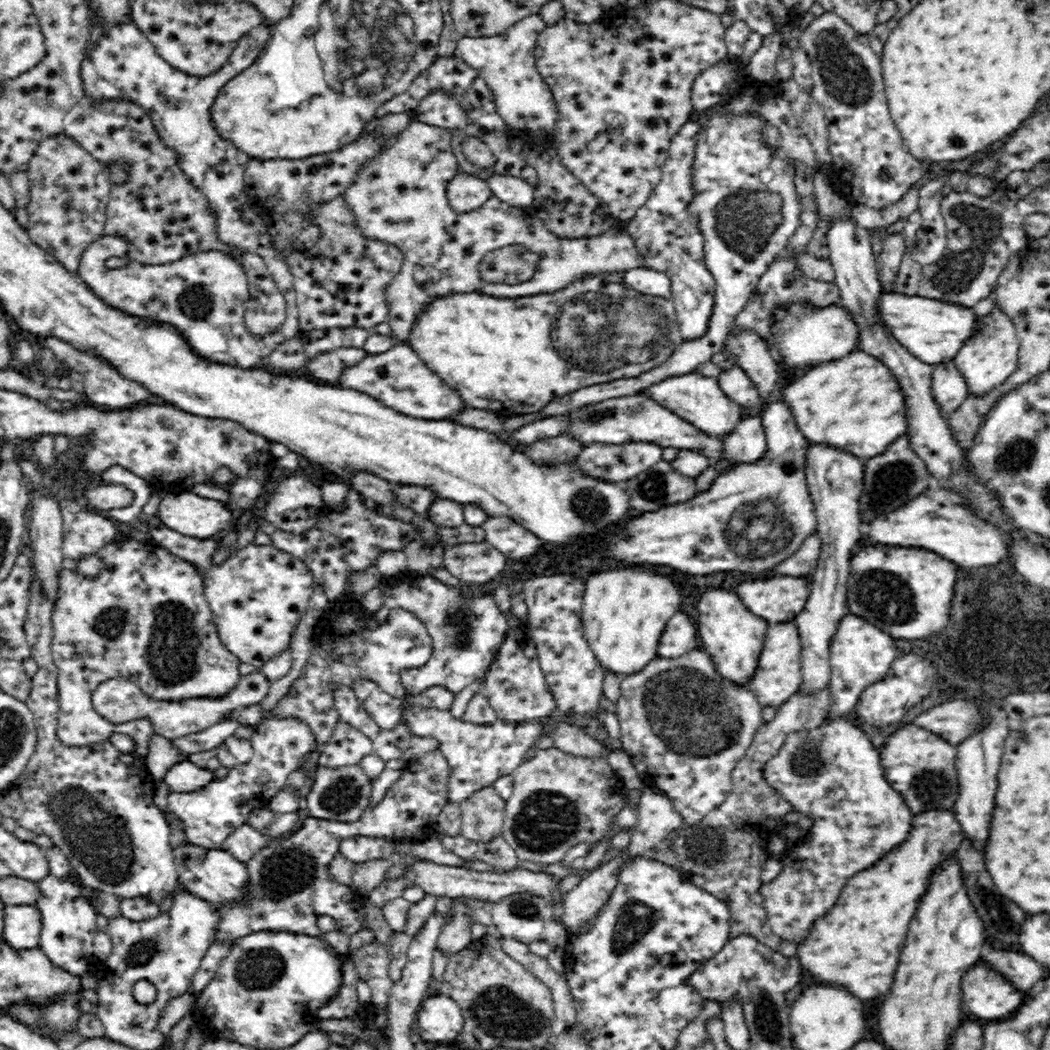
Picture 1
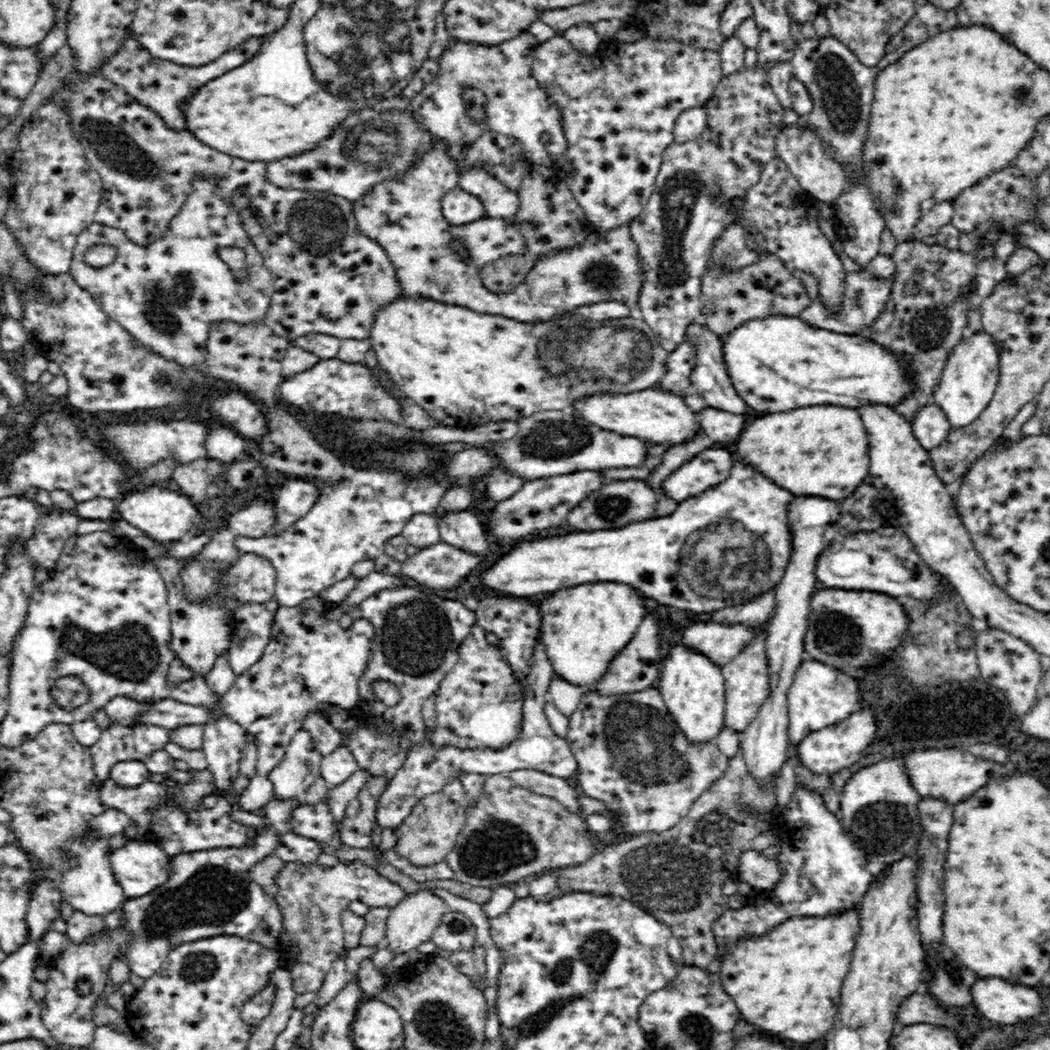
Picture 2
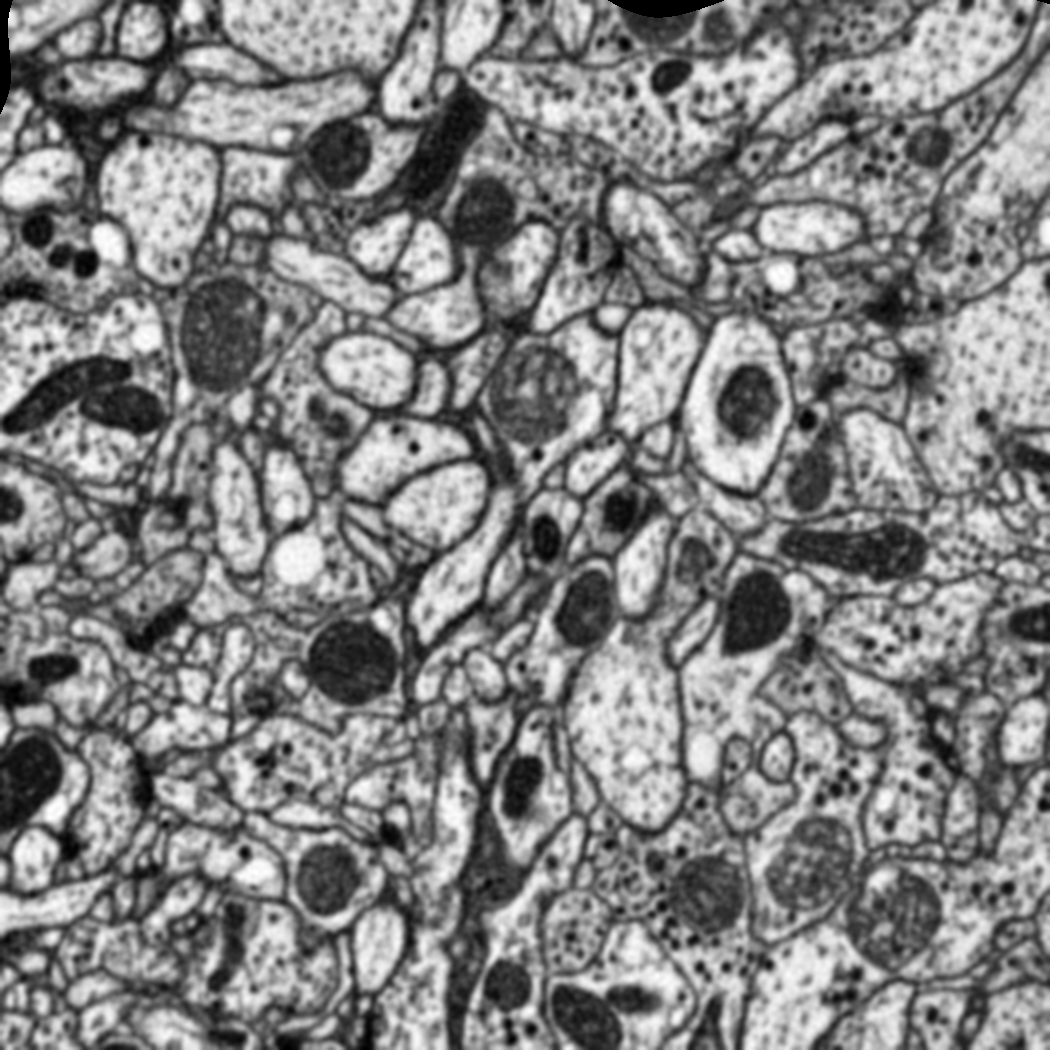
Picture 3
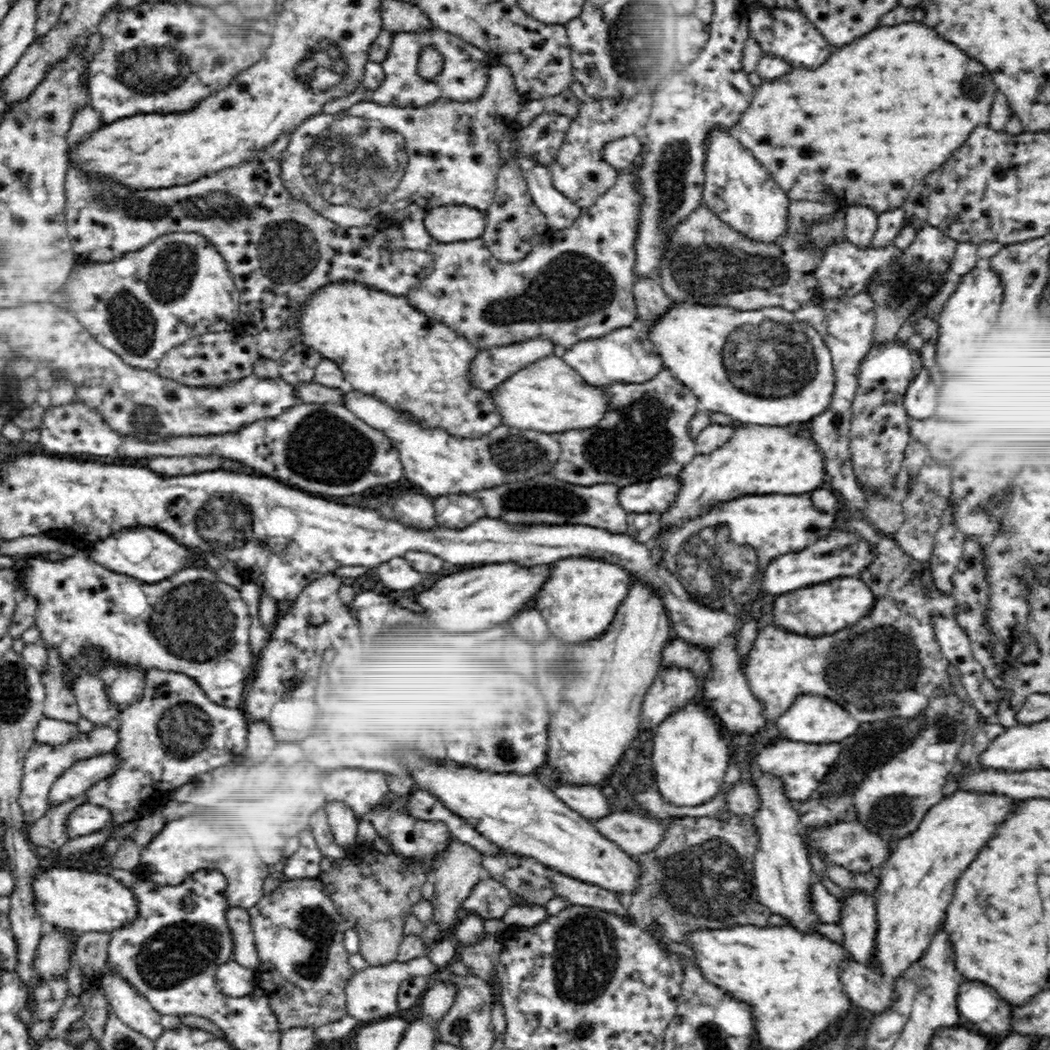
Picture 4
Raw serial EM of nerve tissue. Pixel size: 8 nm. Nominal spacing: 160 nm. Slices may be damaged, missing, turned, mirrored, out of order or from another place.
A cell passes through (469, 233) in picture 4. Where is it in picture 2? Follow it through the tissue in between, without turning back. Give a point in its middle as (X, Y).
(459, 207)

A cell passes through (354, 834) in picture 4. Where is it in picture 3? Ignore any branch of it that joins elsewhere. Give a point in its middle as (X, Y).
(195, 682)

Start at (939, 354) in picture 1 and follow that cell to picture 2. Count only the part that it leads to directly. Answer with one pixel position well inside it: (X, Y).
(777, 363)

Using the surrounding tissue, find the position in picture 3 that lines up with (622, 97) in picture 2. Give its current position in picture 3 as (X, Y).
(929, 649)

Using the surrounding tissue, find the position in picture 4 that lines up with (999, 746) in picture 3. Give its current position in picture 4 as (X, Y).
(516, 20)

